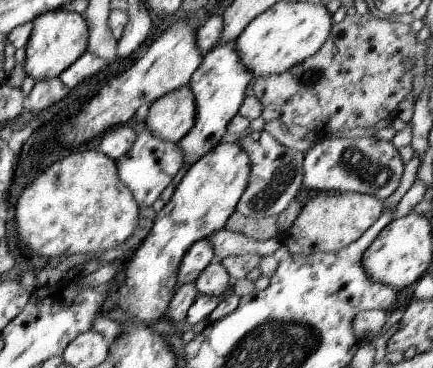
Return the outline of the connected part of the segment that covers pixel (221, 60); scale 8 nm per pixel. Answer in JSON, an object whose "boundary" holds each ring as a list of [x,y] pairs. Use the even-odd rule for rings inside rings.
{"boundary":[[[228,42],[221,46],[216,45],[207,51],[202,55],[200,65],[190,76],[187,86],[195,101],[195,118],[190,131],[175,143],[181,151],[181,166],[192,165],[219,142],[231,117],[237,114],[244,97],[244,89],[251,83],[252,77],[239,61],[233,49],[234,44]]]}

